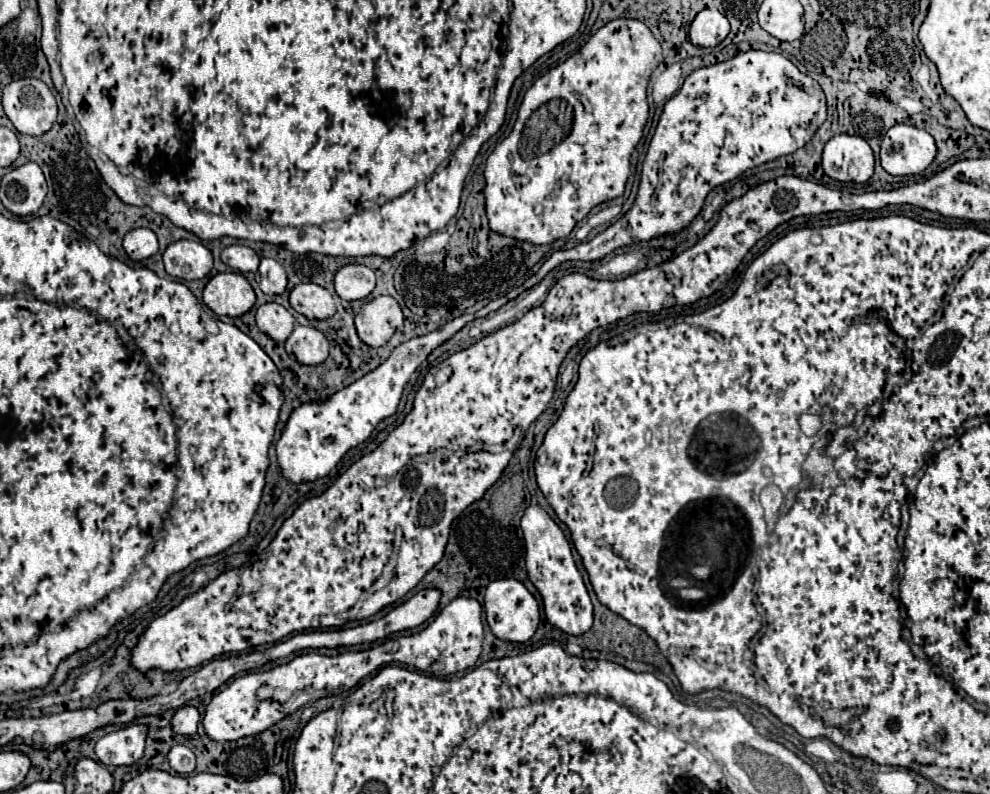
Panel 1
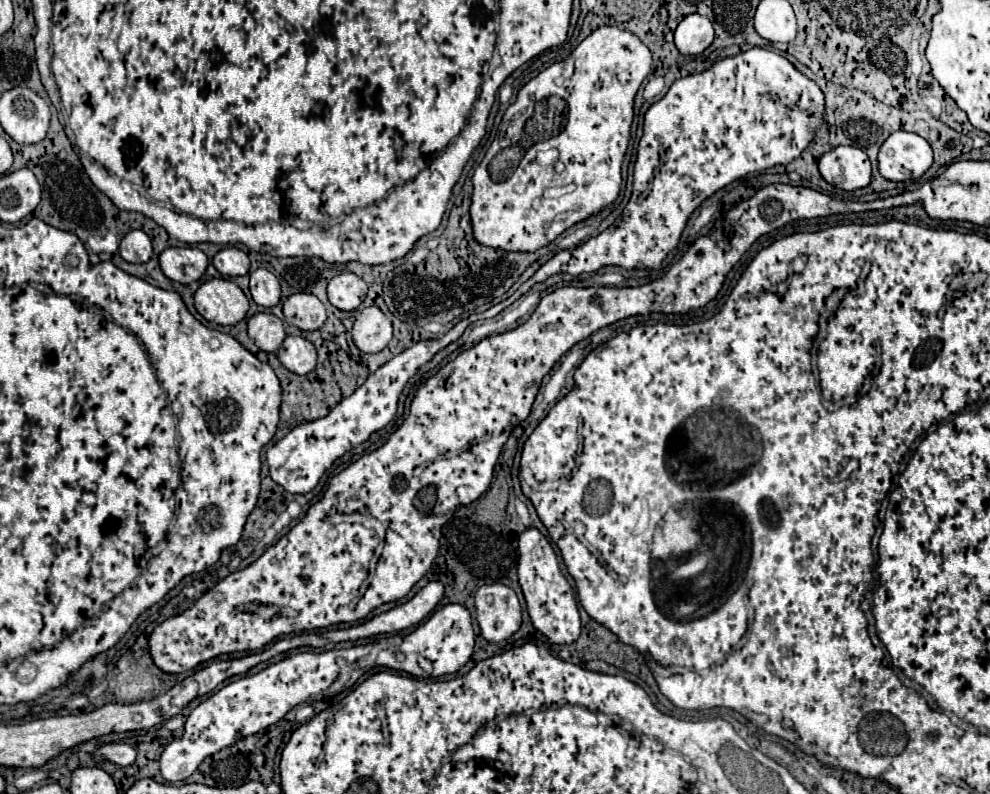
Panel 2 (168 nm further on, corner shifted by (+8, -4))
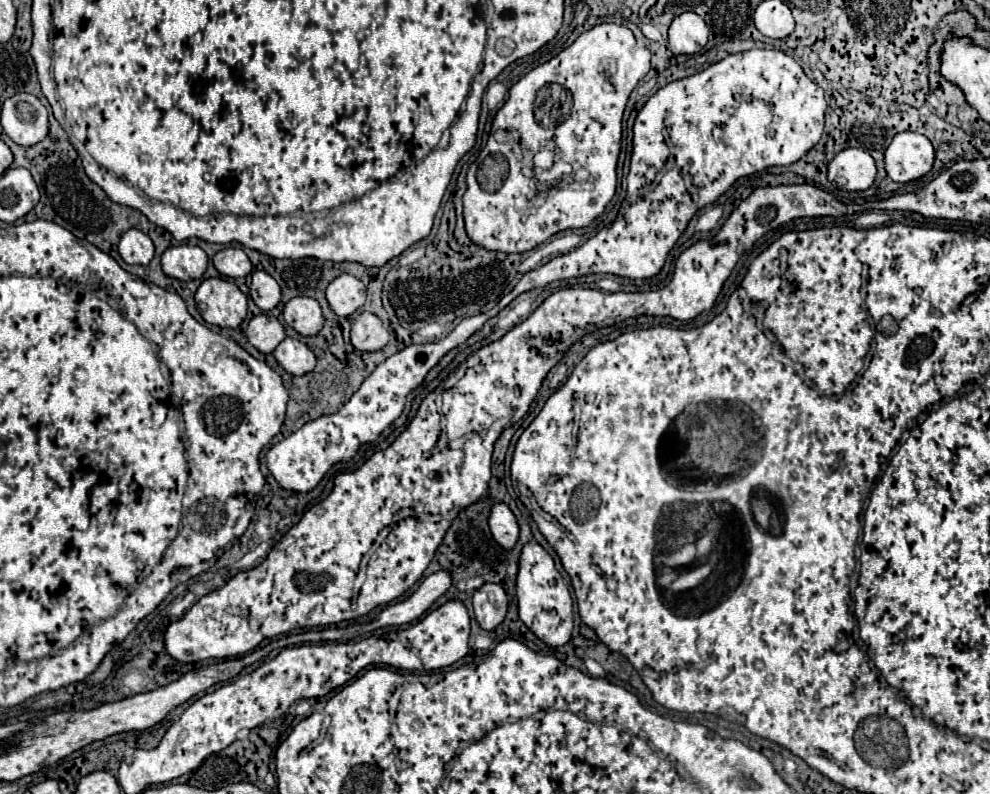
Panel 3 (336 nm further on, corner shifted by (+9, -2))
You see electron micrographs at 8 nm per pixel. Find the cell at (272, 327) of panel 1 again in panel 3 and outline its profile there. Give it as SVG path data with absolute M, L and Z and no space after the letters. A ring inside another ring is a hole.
M259 314L255 318L251 318L245 336L249 340L249 344L253 344L259 352L273 352L285 338L285 330L281 326L281 322L271 316L271 314Z

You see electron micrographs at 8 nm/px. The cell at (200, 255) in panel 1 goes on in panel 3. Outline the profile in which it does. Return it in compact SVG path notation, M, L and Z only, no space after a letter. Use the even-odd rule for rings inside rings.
M179 244L171 246L161 256L161 266L167 276L177 280L201 278L207 268L207 254L199 246Z

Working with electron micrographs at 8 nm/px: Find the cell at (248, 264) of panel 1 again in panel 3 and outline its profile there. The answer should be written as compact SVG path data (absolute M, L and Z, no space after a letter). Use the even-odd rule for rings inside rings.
M223 248L213 256L213 264L219 274L229 278L241 278L247 276L253 266L247 258L247 254L241 248Z

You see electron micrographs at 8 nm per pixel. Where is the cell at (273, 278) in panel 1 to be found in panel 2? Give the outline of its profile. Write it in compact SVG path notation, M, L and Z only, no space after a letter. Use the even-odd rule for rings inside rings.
M258 268L250 272L250 294L256 304L272 308L280 302L280 282L266 268Z

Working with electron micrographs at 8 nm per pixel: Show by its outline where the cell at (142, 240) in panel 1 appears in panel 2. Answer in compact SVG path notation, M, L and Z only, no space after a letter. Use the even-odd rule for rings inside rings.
M132 230L120 240L120 256L126 262L142 264L148 262L152 256L152 244L150 238L142 230Z

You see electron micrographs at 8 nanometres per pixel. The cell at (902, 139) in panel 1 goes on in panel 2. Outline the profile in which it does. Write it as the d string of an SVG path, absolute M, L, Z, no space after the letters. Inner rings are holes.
M892 132L878 152L878 168L886 180L920 178L932 166L930 144L912 132Z

